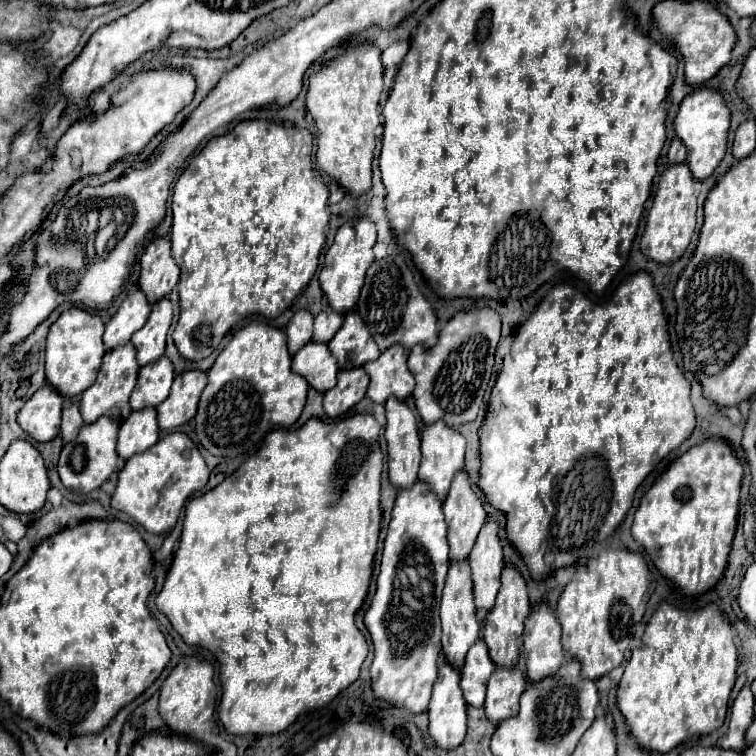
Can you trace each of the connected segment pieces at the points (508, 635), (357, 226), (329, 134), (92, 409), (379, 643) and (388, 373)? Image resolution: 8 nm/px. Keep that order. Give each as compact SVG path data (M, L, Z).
M504 567L502 571L502 587L496 597L494 609L488 613L484 623L484 641L490 649L490 657L496 667L514 667L520 657L522 649L522 633L524 633L524 621L530 615L530 601L528 591L522 575L514 567Z
M358 219L354 225L346 225L338 229L334 245L328 249L322 271L318 275L320 287L330 303L332 309L338 309L338 313L348 313L354 309L360 297L360 289L364 285L364 275L368 267L374 263L374 253L372 247L376 243L376 227L370 219Z
M376 45L348 49L346 55L310 75L306 107L318 129L316 167L352 197L360 197L372 187L372 157L376 149L374 131L380 125L378 99L382 93L382 75L384 67Z
M126 343L122 347L108 351L102 359L102 369L98 373L96 383L90 389L86 389L82 393L82 399L80 399L84 423L94 423L100 417L108 417L116 423L126 419L132 413L128 401L130 401L130 393L136 385L136 377L138 377L138 363L136 363L136 349L132 343Z
M418 481L414 487L402 489L396 497L390 529L384 541L380 575L376 579L376 593L364 615L364 625L374 645L374 661L370 667L374 697L394 707L408 709L412 715L424 713L428 709L432 685L438 677L438 667L440 667L438 659L442 651L442 643L440 643L442 627L440 627L438 611L440 611L440 597L442 597L448 567L450 567L450 559L448 559L446 521L442 513L442 503L436 499L436 495L430 491L426 483Z
M392 345L376 361L364 365L364 371L370 377L366 397L374 403L386 403L388 397L404 401L414 391L414 375L406 367L408 351L402 345Z

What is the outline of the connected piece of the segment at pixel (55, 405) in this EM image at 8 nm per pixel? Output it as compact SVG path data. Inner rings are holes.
M44 385L20 409L18 413L20 427L38 443L52 441L60 433L62 403L64 397L58 391L54 391L50 385Z

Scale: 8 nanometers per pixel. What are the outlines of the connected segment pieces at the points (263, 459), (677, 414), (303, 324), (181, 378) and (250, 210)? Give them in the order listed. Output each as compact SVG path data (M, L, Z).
M352 415L352 417L346 417L346 419L340 419L340 421L334 421L334 423L322 423L320 419L310 419L304 427L296 429L296 431L290 431L290 429L274 429L272 433L266 435L264 439L264 445L262 449L252 455L250 459L246 459L240 469L230 475L228 479L224 479L216 489L208 491L206 495L202 497L196 497L192 499L188 505L186 505L186 515L184 515L184 527L182 527L182 537L180 537L180 547L174 555L174 561L168 569L168 575L166 575L166 581L164 581L164 587L160 591L160 595L156 597L156 607L170 619L172 627L182 635L184 643L186 645L194 645L194 647L200 647L200 649L206 649L210 651L212 655L216 655L216 661L220 665L220 683L222 683L222 699L220 699L220 705L218 705L218 717L226 729L226 733L230 735L278 735L282 731L286 731L300 713L306 713L306 711L312 711L312 709L322 709L326 707L342 689L346 689L348 685L352 685L358 675L360 675L360 667L368 655L368 645L362 637L362 633L358 631L356 623L354 623L354 615L356 611L360 609L366 593L368 593L368 587L370 587L370 577L372 577L372 563L374 563L374 555L376 555L376 549L378 549L378 533L380 533L380 521L382 521L382 509L380 509L380 473L382 473L382 451L380 451L380 443L378 443L378 431L380 431L380 425L378 421L372 417L372 415Z
M636 273L626 279L616 295L608 303L594 303L582 291L570 285L556 285L544 297L544 301L534 309L530 319L518 329L510 353L504 357L504 365L492 389L488 401L488 413L480 427L480 477L478 487L486 495L486 501L506 515L506 537L524 559L534 581L542 581L552 575L560 567L578 567L582 561L598 557L600 549L608 541L608 537L616 531L616 527L624 521L628 509L632 507L634 493L642 485L642 481L650 475L650 471L676 447L680 447L690 433L694 431L694 407L690 401L690 383L684 379L678 369L672 347L668 341L666 317L662 309L662 301L652 285L652 277L648 273Z
M296 311L296 315L290 319L286 337L288 337L288 351L294 355L306 341L312 339L312 327L314 327L314 317L308 311Z
M184 371L174 379L172 391L166 401L162 401L158 411L158 427L160 429L176 429L188 423L196 415L196 405L202 389L206 387L204 371Z
M242 121L238 123L230 133L222 137L214 137L208 141L208 145L198 153L190 165L184 169L180 175L176 187L174 187L174 201L172 201L172 211L174 211L174 223L172 223L172 255L180 267L180 281L178 281L178 291L180 291L180 319L174 329L174 343L178 347L178 353L184 359L190 361L200 361L208 357L222 341L222 337L242 319L250 315L264 315L264 317L278 317L284 309L292 305L296 295L310 283L318 269L318 259L320 251L324 247L324 227L328 225L328 187L322 183L320 177L312 171L312 135L306 129L298 127L278 127L276 123L268 121Z

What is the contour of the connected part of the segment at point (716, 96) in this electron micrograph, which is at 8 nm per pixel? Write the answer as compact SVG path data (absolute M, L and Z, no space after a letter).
M702 87L682 99L678 115L674 119L674 133L686 145L686 153L688 153L686 165L690 167L694 179L702 181L710 177L718 167L718 163L722 161L726 153L728 127L730 127L730 109L718 91Z

